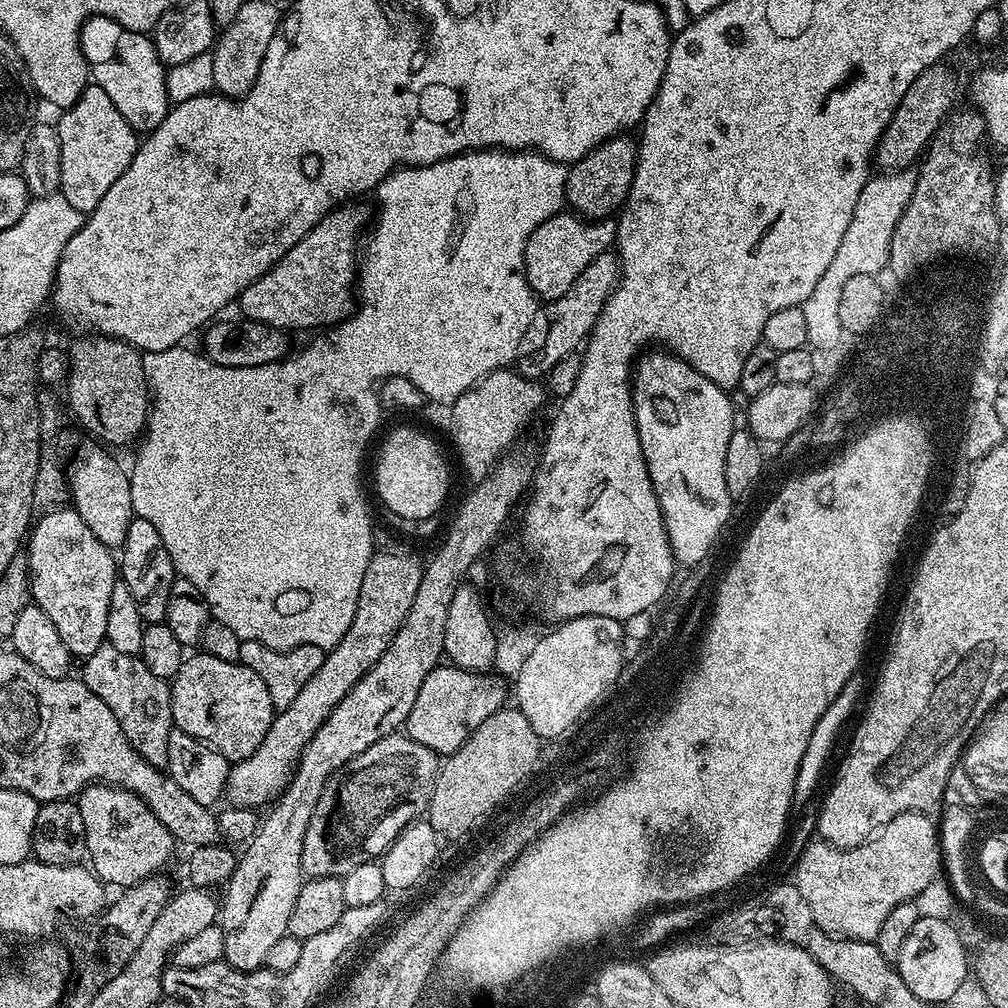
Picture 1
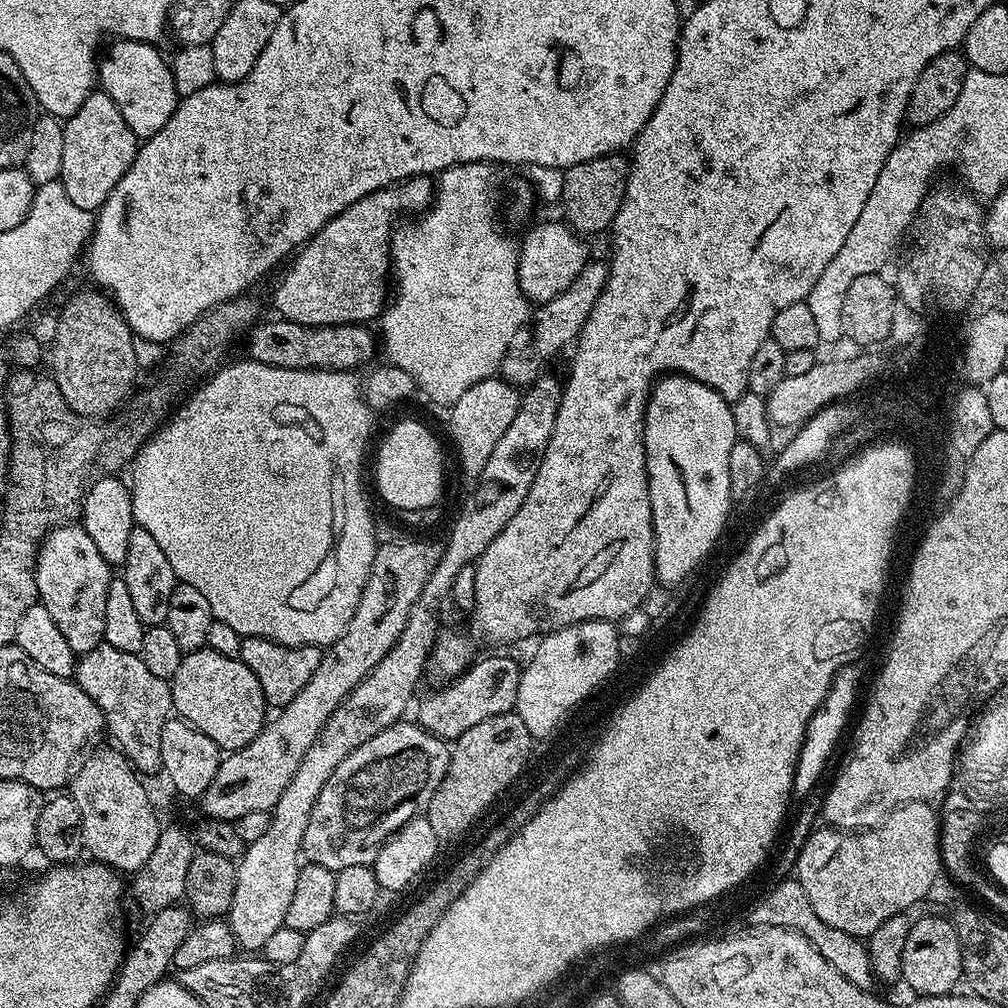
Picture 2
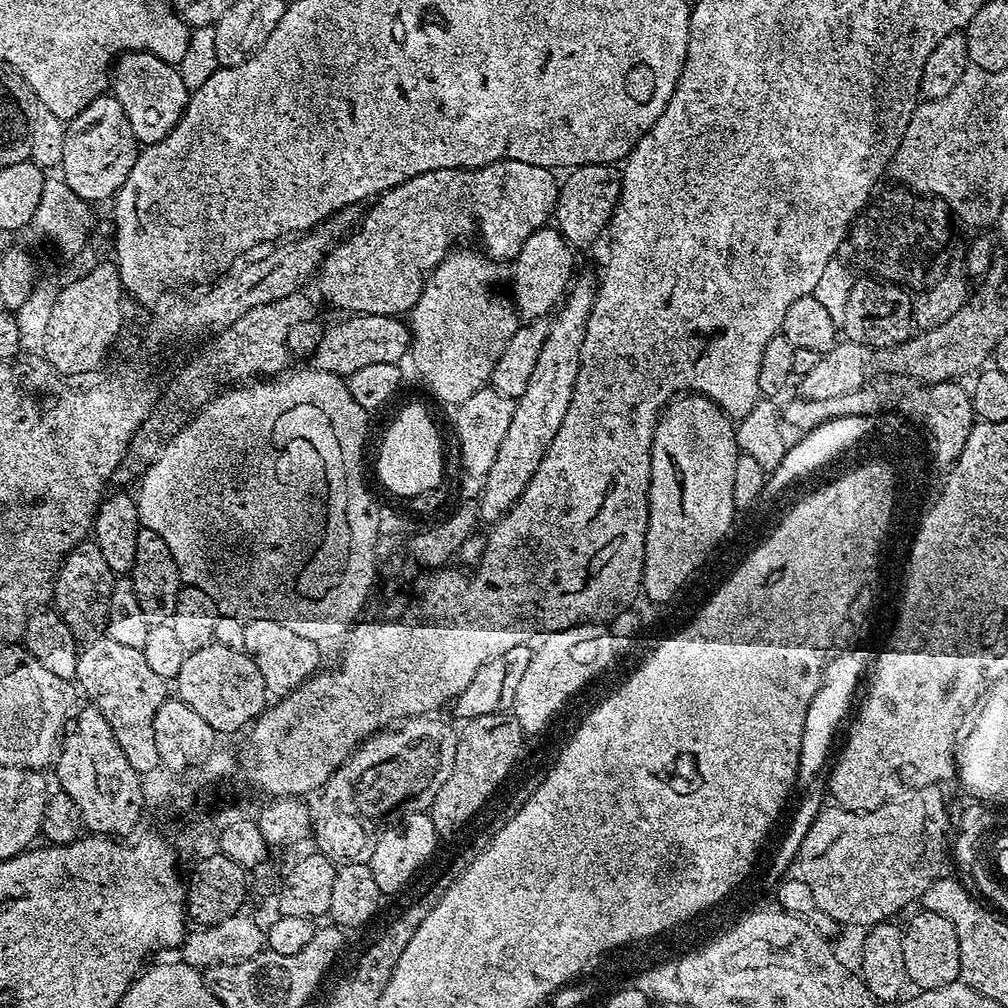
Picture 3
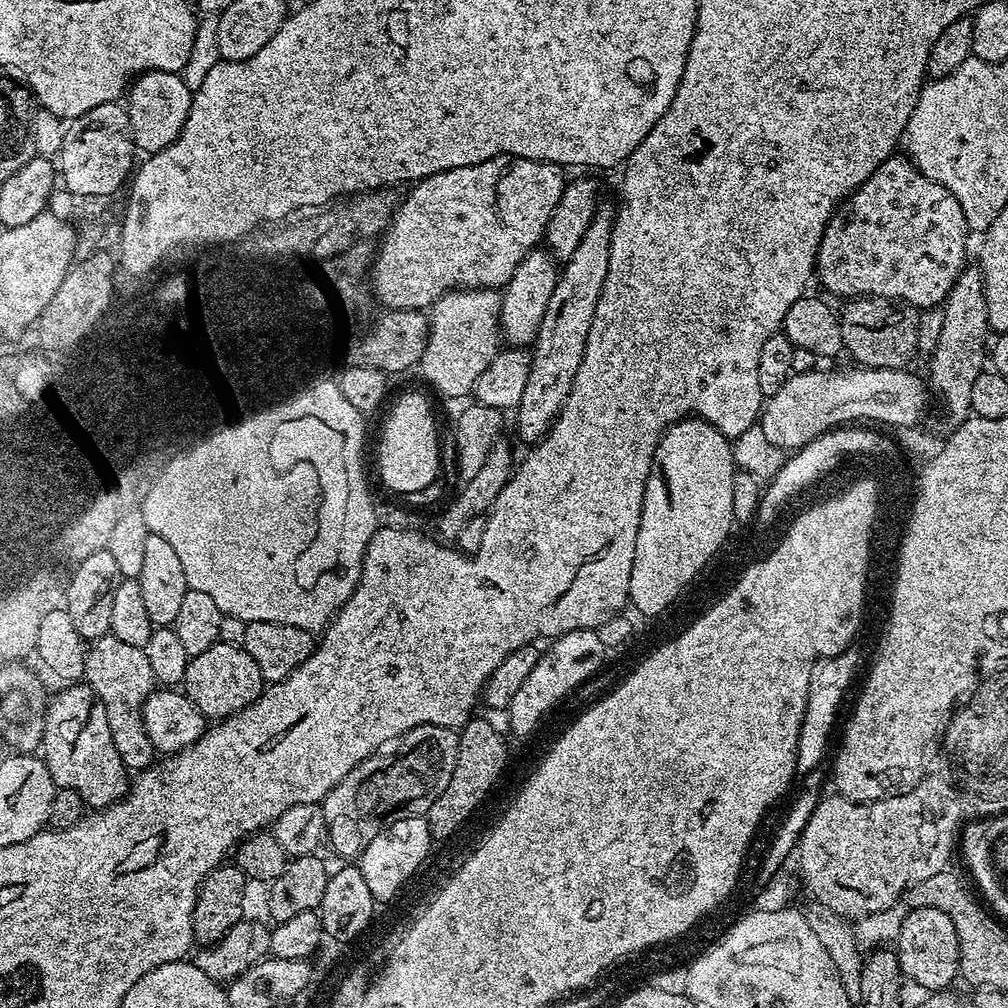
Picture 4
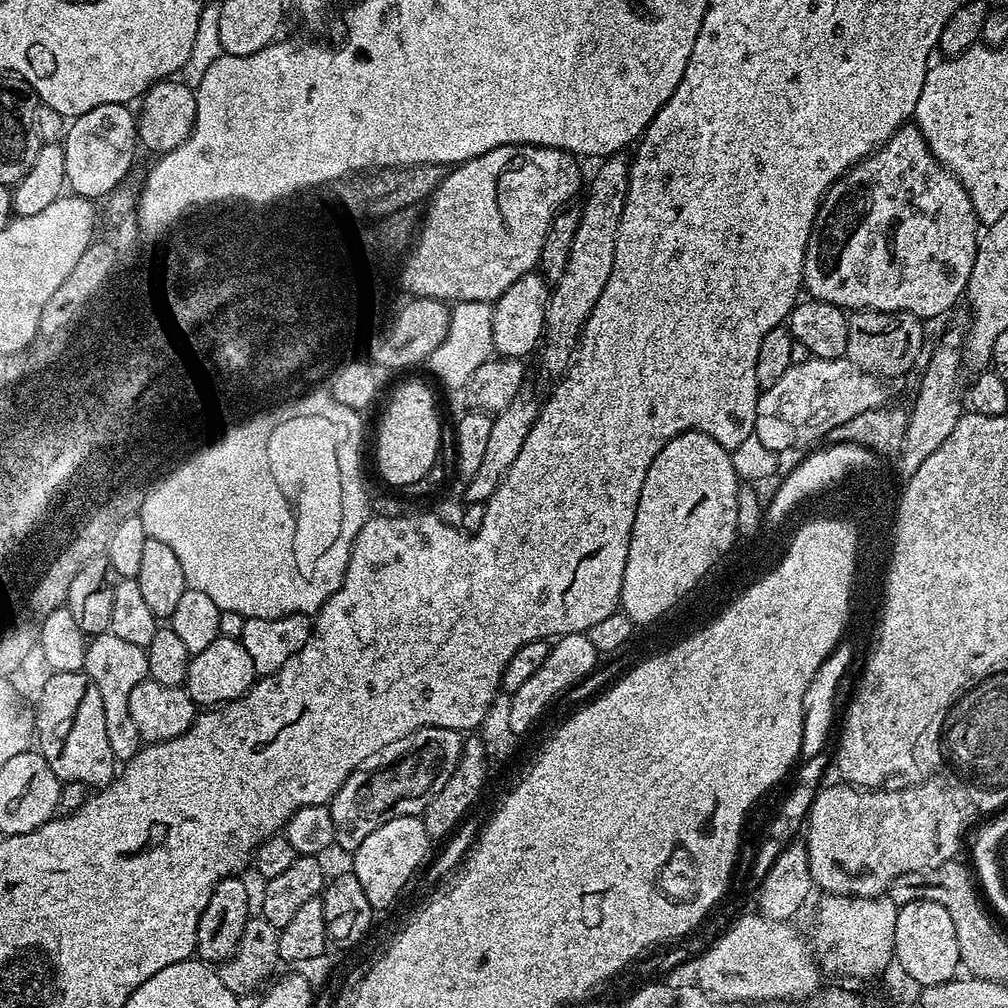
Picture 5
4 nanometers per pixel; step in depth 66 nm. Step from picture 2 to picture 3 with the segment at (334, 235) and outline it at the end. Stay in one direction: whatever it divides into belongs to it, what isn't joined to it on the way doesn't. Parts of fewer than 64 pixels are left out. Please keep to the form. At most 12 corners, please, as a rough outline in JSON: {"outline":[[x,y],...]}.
{"outline":[[530,162],[418,174],[367,205],[321,262],[344,314],[411,313],[475,230],[515,261],[553,219]]}

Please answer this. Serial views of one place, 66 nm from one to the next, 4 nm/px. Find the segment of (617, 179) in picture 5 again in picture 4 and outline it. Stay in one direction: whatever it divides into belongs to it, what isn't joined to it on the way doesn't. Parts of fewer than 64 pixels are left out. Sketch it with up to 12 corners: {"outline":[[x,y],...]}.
{"outline":[[613,205],[563,261],[516,428],[547,434],[574,386],[610,270]]}

